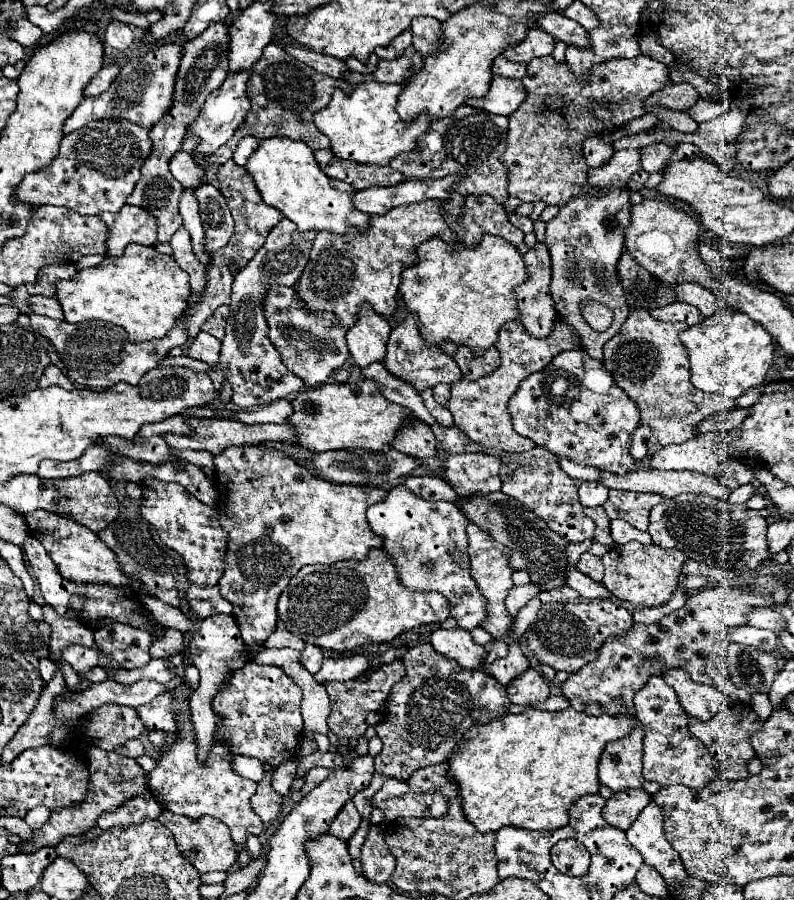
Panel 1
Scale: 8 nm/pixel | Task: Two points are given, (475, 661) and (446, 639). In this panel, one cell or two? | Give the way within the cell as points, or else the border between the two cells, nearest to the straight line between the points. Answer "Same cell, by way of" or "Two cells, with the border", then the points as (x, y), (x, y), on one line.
Same cell, by way of (461, 648)

